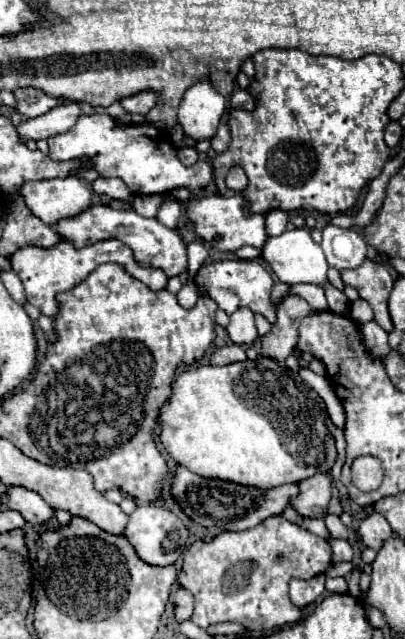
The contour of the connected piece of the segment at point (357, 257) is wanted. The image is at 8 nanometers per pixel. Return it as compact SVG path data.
M326 225L322 231L322 249L330 267L352 269L366 259L366 243L354 229Z

